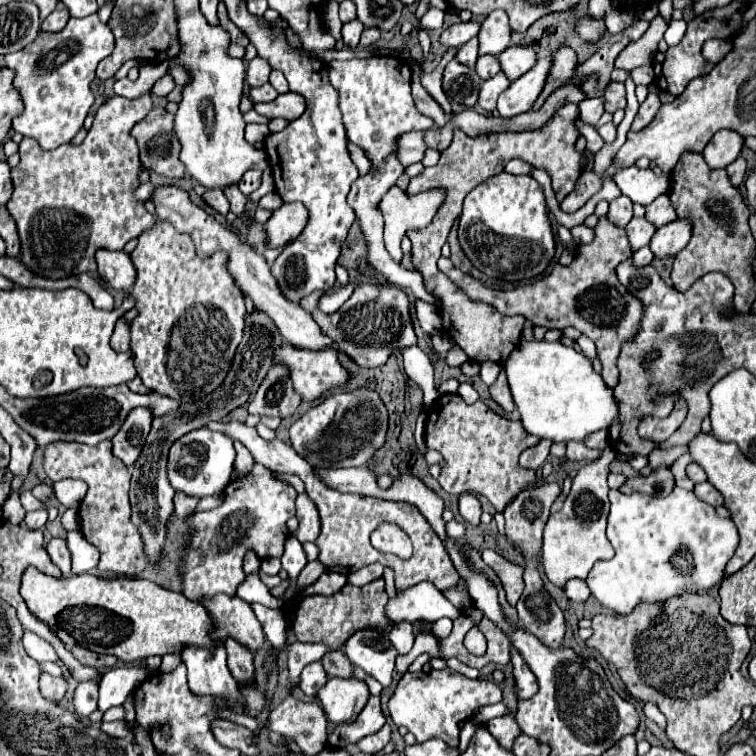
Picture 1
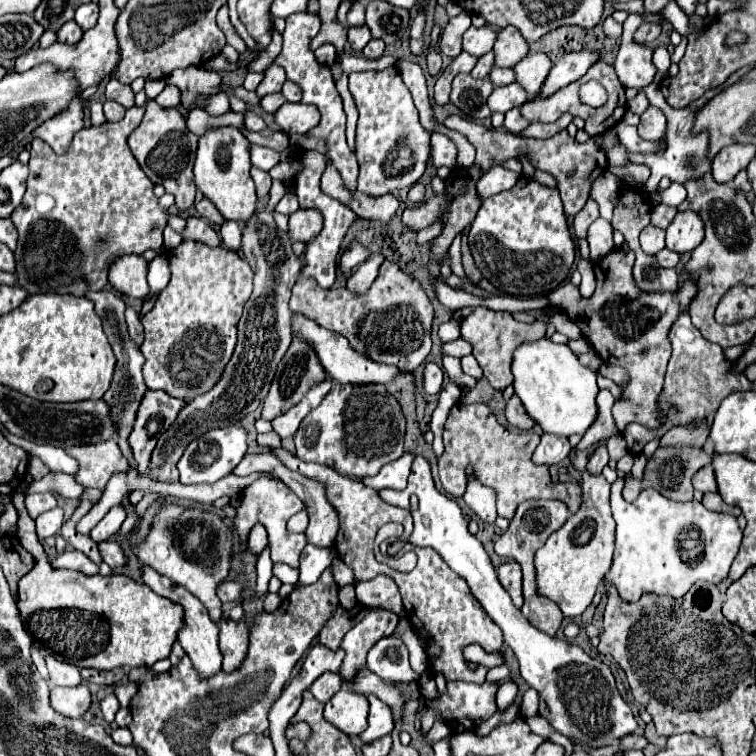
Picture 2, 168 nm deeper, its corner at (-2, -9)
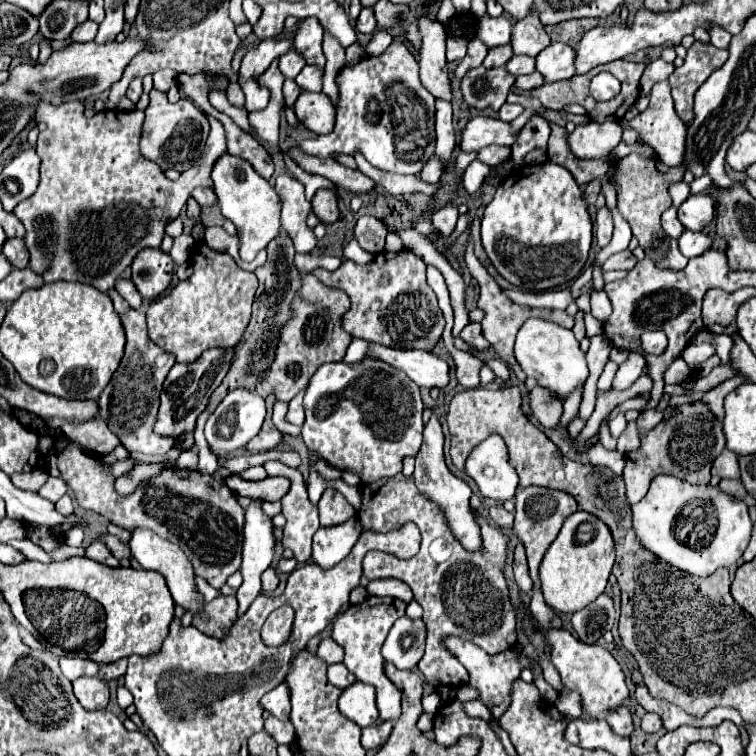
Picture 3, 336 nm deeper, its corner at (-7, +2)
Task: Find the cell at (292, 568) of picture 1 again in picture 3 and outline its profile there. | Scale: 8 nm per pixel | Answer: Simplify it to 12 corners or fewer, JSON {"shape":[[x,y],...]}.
{"shape":[[358,516],[318,528],[314,562],[332,568],[348,556],[360,534]]}

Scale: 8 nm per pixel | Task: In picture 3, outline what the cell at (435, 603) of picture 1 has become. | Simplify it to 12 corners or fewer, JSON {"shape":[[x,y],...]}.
{"shape":[[370,596],[332,624],[344,666],[376,688],[382,720],[400,716],[400,690],[380,648],[406,604]]}

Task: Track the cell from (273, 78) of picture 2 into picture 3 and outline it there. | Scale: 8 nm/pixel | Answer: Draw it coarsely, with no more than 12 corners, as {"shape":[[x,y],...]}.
{"shape":[[296,50],[280,56],[280,72],[296,78],[306,60]]}

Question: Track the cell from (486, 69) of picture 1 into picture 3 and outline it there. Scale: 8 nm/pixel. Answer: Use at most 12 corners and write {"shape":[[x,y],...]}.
{"shape":[[512,56],[506,70],[512,76],[532,74],[532,56]]}

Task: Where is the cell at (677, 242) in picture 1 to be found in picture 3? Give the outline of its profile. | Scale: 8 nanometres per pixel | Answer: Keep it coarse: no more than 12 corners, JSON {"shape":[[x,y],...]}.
{"shape":[[692,194],[678,218],[686,230],[704,230],[714,218],[714,200]]}

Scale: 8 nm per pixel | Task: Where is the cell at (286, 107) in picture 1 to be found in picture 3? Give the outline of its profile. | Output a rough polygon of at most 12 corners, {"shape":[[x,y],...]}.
{"shape":[[302,92],[298,120],[314,134],[334,128],[334,104],[324,92]]}

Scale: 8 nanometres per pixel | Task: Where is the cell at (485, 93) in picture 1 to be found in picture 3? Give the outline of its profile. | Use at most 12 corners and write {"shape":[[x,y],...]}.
{"shape":[[540,72],[518,76],[516,86],[522,90],[540,88]]}

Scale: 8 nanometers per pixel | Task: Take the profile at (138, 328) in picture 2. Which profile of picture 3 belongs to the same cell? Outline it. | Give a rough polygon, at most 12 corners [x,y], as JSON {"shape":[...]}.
{"shape":[[118,280],[116,292],[132,306],[140,308],[142,298],[132,280]]}

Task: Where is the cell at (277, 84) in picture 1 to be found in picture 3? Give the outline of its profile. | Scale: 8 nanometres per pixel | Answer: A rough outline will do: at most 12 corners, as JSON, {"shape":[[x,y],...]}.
{"shape":[[304,66],[296,84],[308,92],[322,90],[322,68]]}

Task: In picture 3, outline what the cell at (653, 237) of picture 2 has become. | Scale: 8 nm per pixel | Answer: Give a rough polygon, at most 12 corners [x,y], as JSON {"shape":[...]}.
{"shape":[[668,208],[662,214],[662,226],[678,238],[684,232],[676,216],[676,208]]}

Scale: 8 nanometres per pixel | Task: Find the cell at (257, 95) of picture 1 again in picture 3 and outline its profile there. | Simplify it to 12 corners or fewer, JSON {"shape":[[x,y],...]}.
{"shape":[[294,80],[284,82],[286,106],[294,106],[300,86]]}

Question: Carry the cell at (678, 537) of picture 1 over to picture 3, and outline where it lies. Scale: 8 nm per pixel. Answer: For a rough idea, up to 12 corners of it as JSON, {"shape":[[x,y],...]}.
{"shape":[[668,474],[632,506],[646,550],[694,576],[736,564],[744,502]]}

